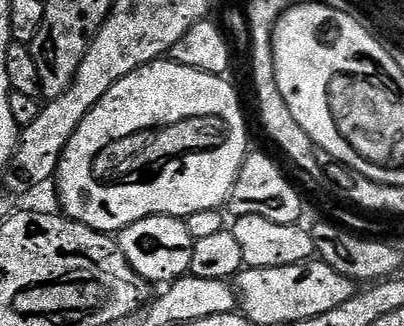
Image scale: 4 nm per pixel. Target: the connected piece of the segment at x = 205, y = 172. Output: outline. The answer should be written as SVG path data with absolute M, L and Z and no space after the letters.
M162 58L154 60L151 64L144 64L139 70L127 74L79 122L79 130L71 134L71 142L61 155L61 161L57 167L55 185L57 184L57 196L61 199L59 205L60 211L68 216L70 220L77 220L83 226L87 226L96 232L106 234L120 233L123 228L130 228L135 222L139 222L148 216L179 216L187 217L195 214L199 210L211 210L212 208L221 208L226 203L235 186L235 178L243 166L245 157L251 151L249 145L249 128L245 125L245 112L241 109L241 100L237 97L237 92L228 84L225 76L212 76L206 72L195 70L191 66L176 64L172 58Z

